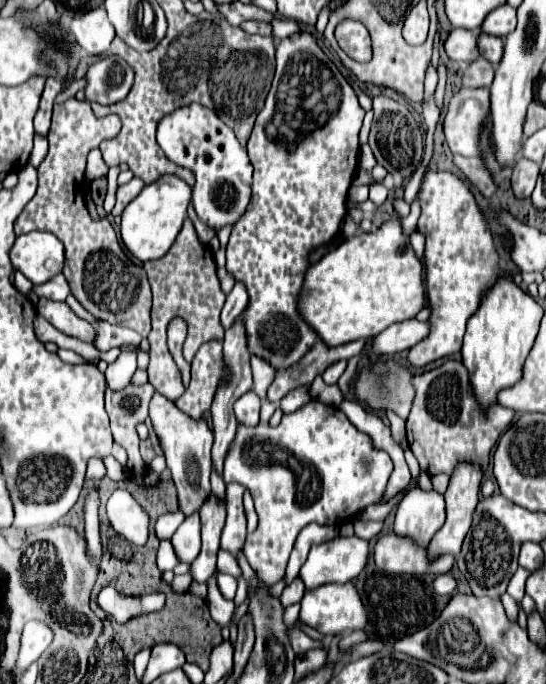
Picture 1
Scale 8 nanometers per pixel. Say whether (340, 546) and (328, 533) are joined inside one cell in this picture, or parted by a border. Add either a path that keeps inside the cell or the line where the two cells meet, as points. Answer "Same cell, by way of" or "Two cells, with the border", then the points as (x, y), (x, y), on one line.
Two cells, with the border (299, 576), (301, 567), (305, 564), (311, 549), (338, 536)

